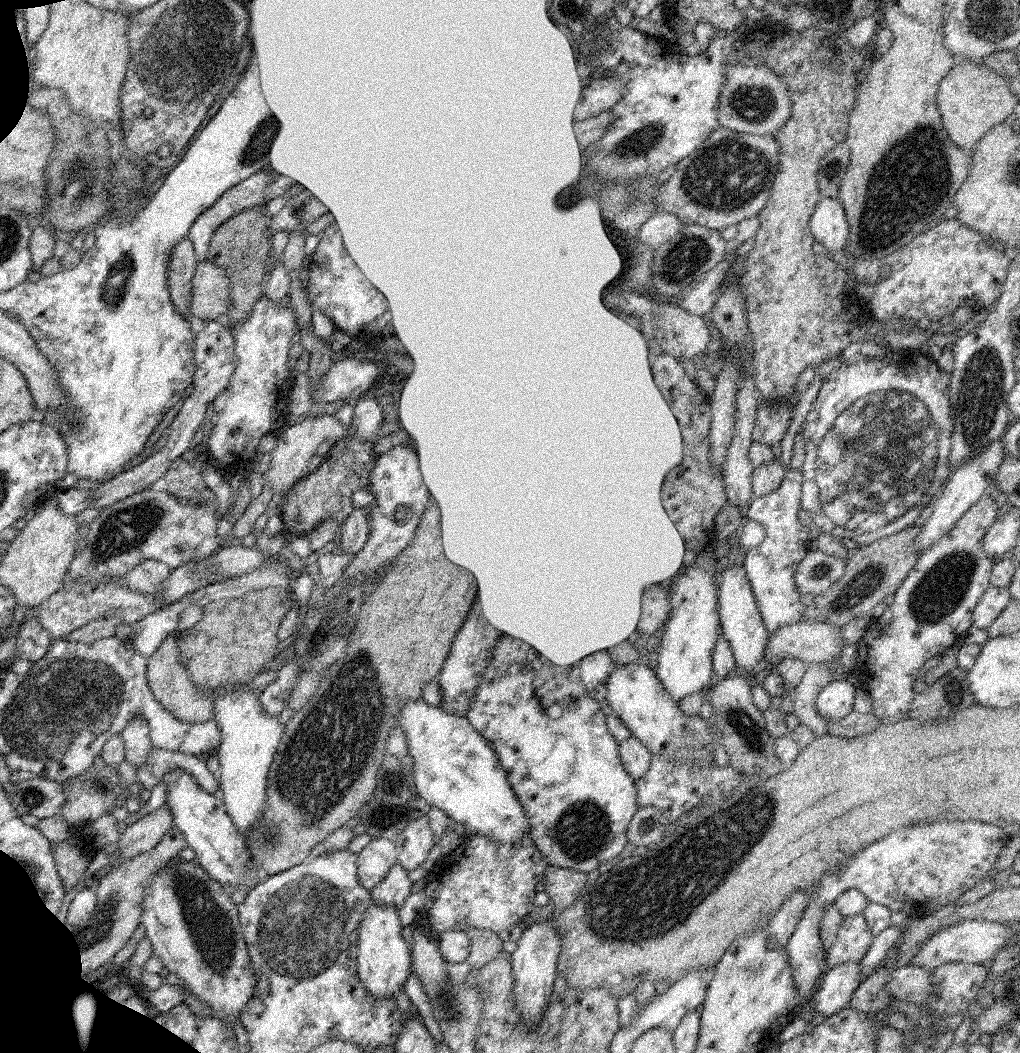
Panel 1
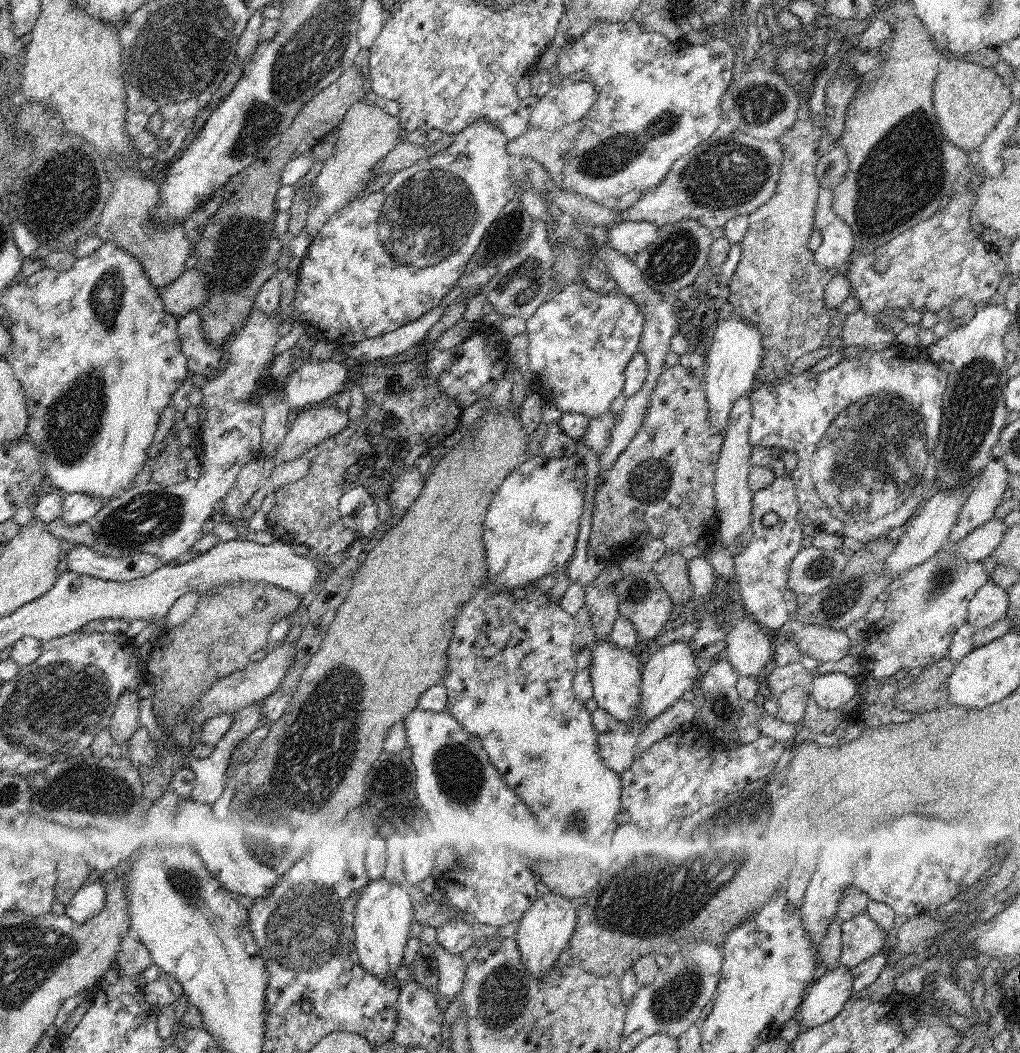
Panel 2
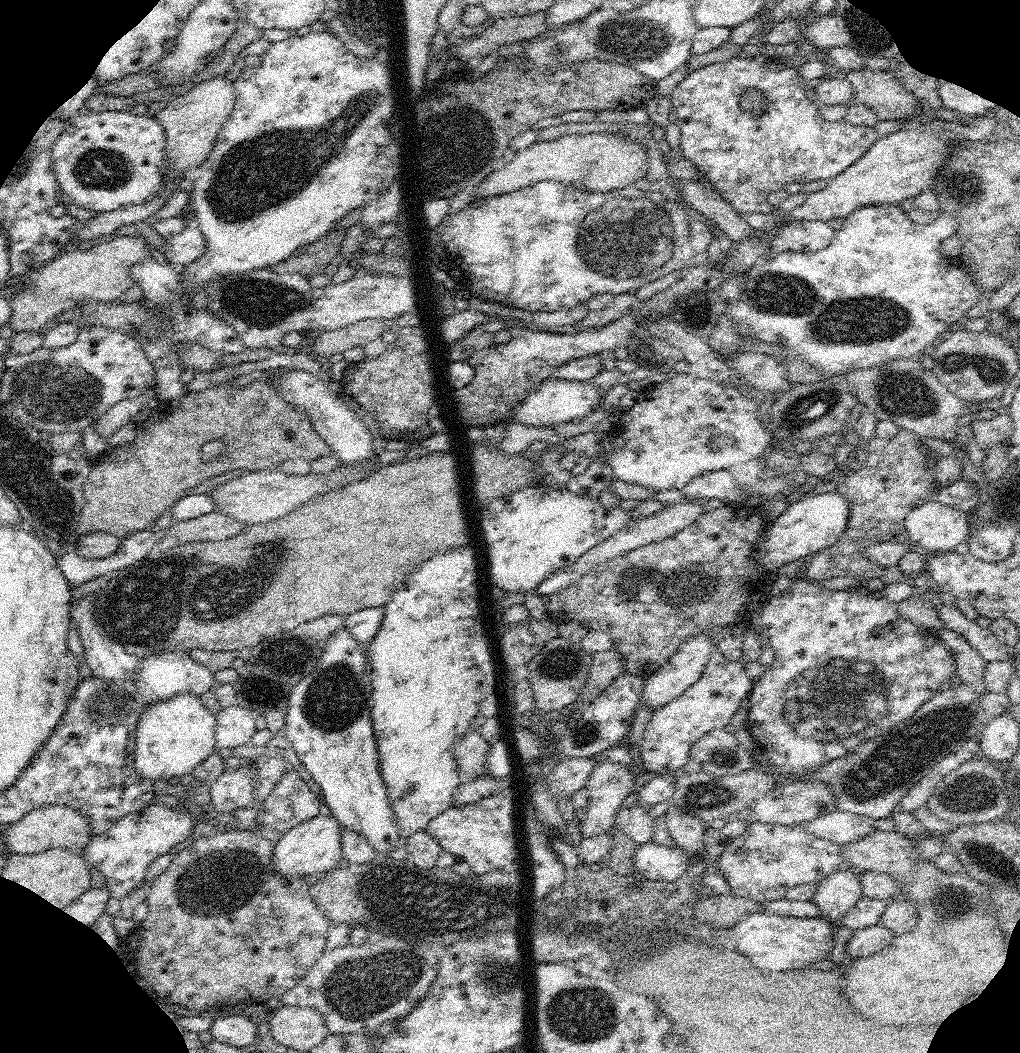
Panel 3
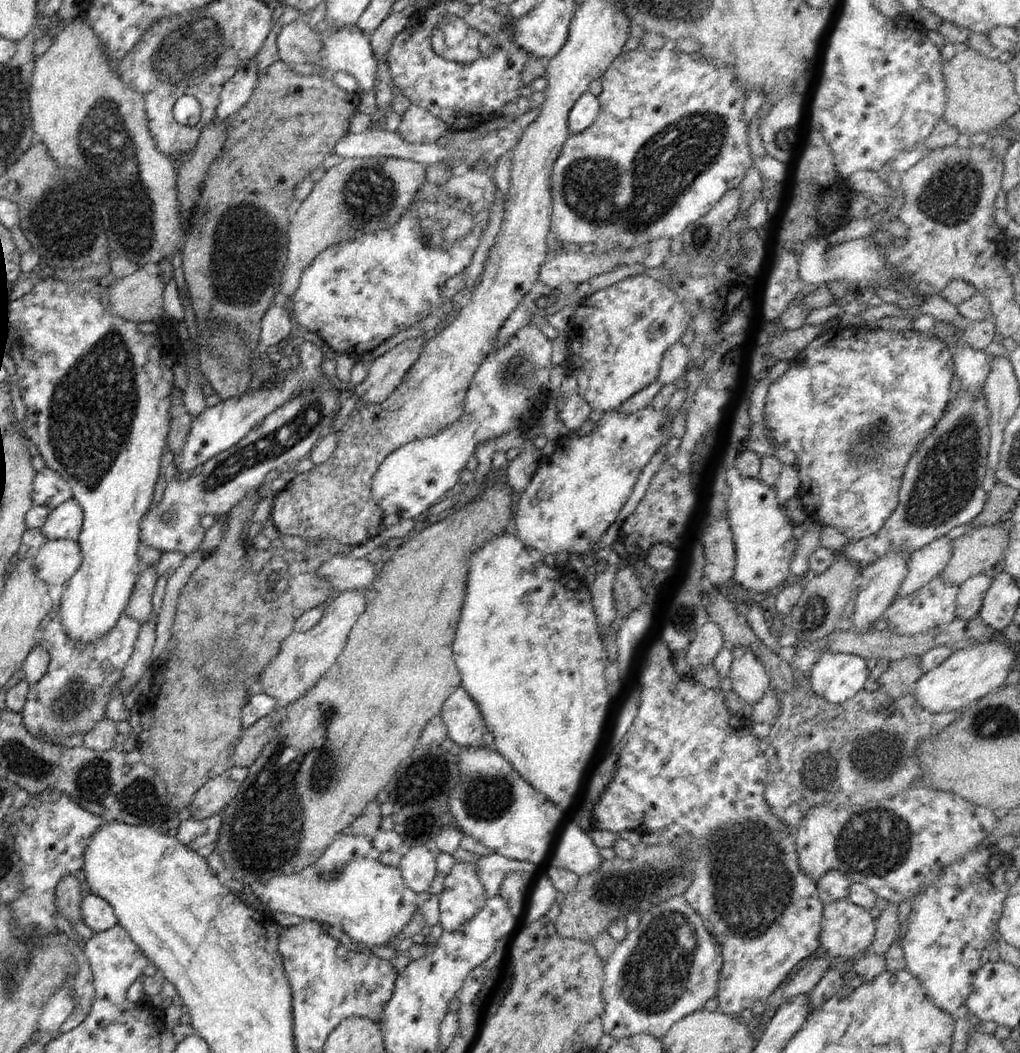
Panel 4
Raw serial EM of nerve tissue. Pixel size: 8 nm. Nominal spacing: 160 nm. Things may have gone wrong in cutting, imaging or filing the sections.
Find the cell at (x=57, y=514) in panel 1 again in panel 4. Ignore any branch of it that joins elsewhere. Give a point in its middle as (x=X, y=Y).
(x=3, y=633)

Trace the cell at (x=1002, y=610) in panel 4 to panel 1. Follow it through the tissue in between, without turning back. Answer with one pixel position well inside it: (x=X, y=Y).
(x=996, y=600)

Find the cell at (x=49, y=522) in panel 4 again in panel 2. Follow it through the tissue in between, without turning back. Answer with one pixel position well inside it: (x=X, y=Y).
(x=81, y=508)

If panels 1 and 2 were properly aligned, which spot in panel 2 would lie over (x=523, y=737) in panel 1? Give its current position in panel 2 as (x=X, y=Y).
(x=516, y=737)

